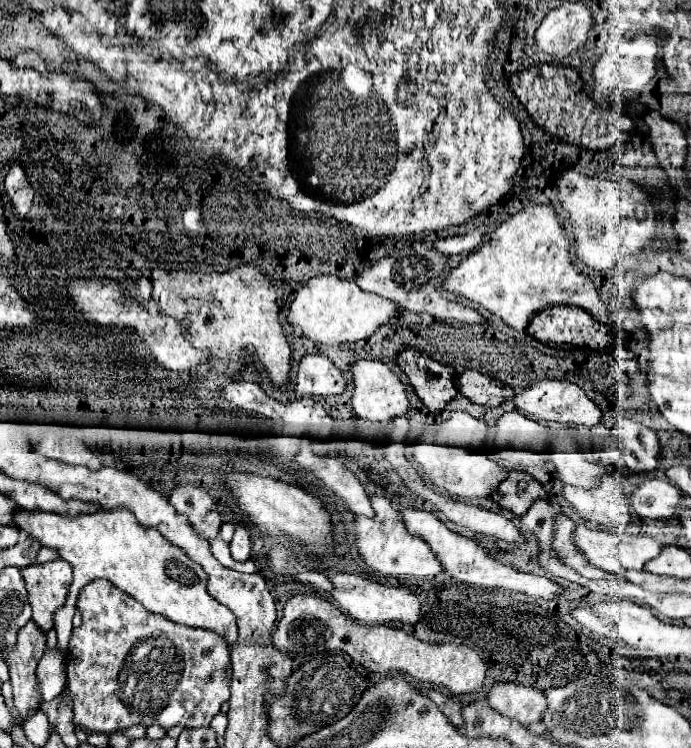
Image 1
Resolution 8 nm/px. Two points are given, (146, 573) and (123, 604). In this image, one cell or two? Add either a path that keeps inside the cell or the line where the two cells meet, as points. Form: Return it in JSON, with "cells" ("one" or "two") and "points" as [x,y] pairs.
{"cells":"two","points":[[107,580],[113,583],[117,589],[127,593],[129,597],[136,599],[141,605],[144,605],[145,609],[152,612]]}

